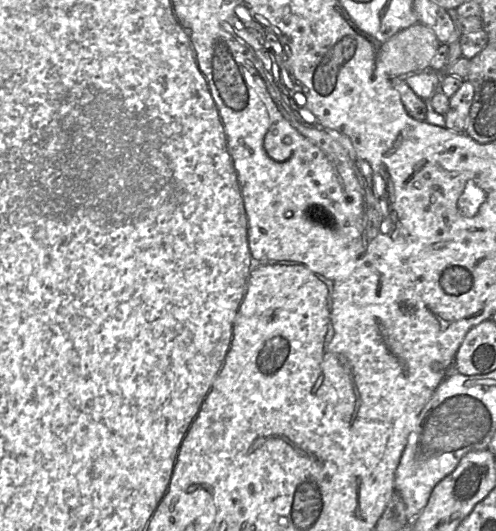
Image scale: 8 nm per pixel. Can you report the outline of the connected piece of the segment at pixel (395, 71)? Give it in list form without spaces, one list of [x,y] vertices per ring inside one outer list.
[[[417,22],[378,46],[378,62],[389,77],[406,77],[430,69],[440,45],[434,32]]]

